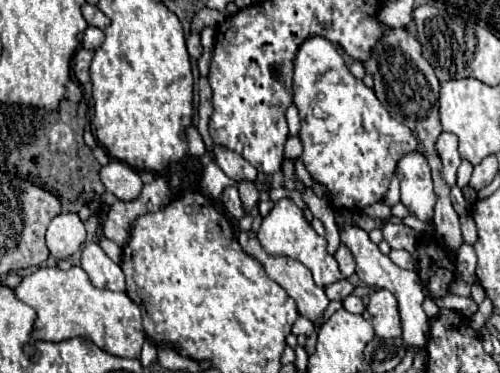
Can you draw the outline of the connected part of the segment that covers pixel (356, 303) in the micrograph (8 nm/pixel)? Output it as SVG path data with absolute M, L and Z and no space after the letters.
M349 294L345 300L343 300L343 306L347 312L351 314L363 314L365 312L365 304L361 298L357 298L355 294Z

